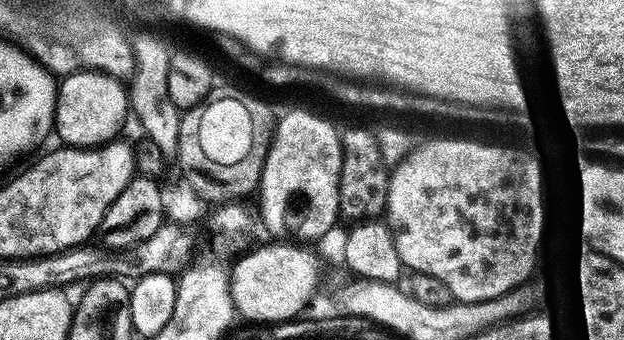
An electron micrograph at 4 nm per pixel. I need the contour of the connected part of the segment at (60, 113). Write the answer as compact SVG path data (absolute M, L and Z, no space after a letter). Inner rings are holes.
M80 70L66 75L57 84L57 104L53 107L53 128L62 145L71 148L100 148L122 135L125 115L130 115L127 88L116 75Z

